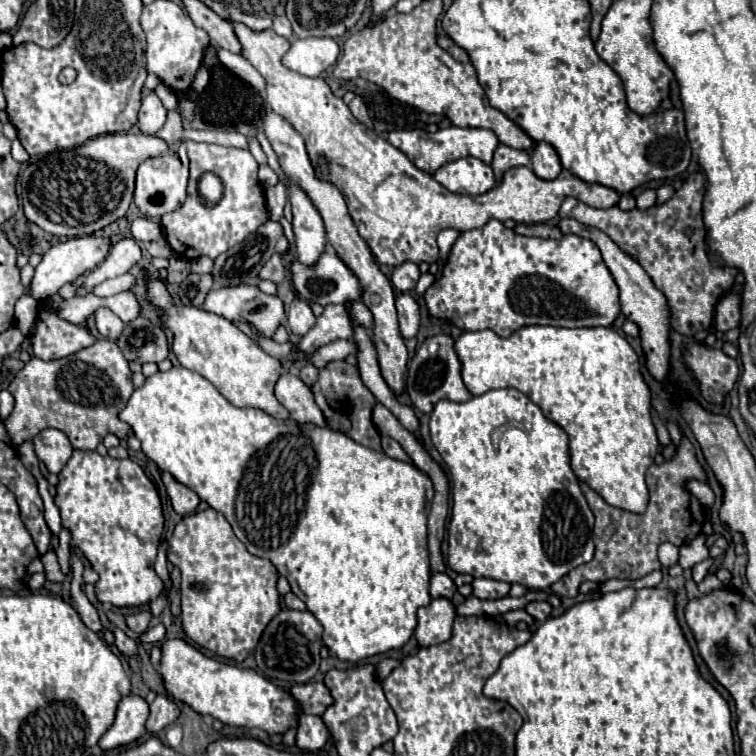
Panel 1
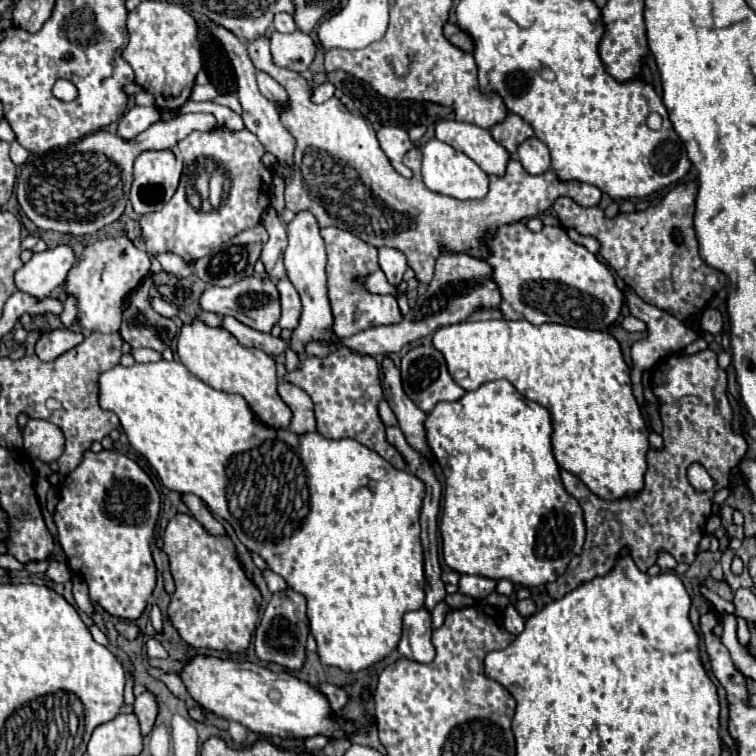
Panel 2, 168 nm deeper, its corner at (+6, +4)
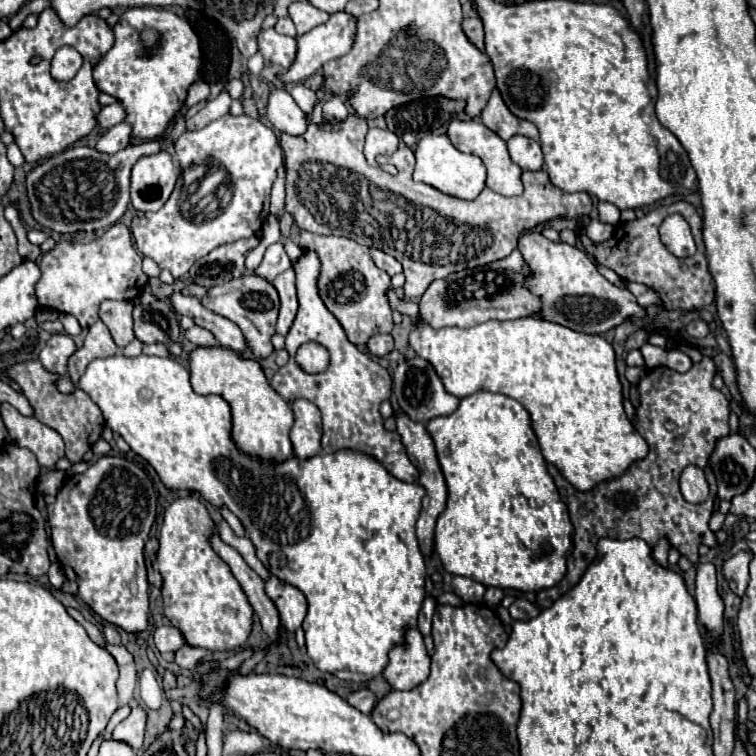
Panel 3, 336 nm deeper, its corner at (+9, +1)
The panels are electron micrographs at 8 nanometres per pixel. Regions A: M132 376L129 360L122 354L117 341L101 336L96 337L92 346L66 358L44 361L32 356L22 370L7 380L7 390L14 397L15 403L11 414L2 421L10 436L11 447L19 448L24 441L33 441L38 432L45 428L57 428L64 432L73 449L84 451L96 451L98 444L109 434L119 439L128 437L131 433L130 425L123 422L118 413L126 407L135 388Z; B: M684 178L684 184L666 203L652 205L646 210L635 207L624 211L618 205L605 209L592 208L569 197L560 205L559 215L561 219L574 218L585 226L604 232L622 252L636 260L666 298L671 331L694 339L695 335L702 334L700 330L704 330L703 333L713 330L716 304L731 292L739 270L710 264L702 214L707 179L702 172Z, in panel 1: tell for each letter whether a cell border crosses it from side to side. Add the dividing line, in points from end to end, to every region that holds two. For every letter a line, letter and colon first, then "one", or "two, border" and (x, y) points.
A: one
B: one

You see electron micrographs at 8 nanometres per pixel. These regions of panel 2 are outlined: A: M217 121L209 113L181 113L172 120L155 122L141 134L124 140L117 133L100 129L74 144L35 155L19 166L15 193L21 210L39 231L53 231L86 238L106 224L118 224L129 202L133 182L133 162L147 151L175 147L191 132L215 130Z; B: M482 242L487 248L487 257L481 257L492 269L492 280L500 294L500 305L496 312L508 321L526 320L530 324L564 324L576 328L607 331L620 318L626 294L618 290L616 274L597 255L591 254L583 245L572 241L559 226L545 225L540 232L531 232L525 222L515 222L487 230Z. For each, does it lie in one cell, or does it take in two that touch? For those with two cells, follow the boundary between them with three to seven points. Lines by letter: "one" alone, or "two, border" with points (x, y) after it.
A: one
B: one

